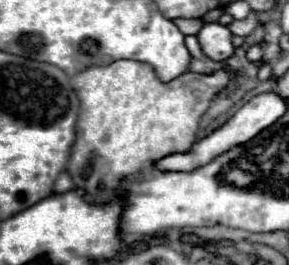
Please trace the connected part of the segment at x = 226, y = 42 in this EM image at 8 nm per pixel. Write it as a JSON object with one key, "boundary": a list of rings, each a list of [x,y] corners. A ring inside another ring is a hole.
{"boundary":[[[206,23],[198,33],[198,41],[202,45],[204,55],[212,61],[222,63],[234,55],[232,33],[228,27],[224,27],[220,23]]]}

